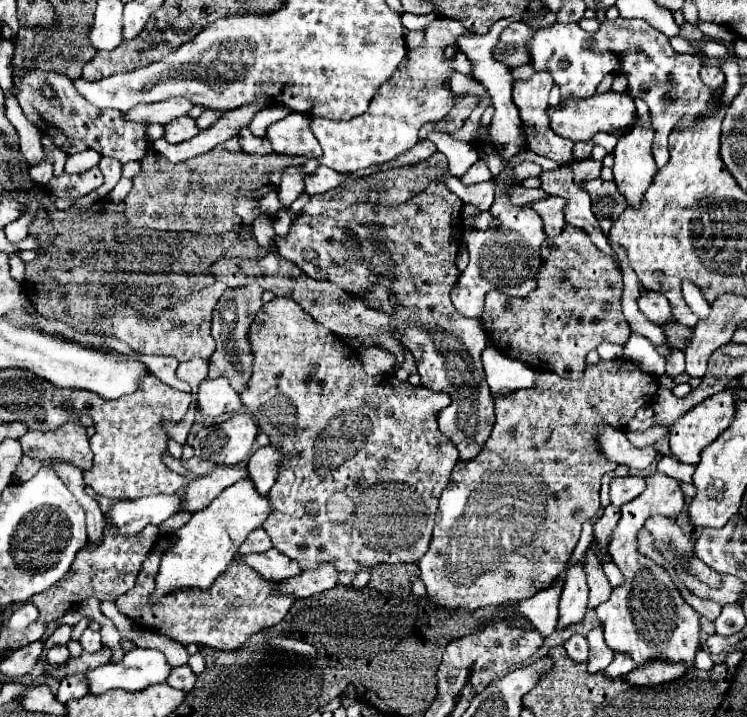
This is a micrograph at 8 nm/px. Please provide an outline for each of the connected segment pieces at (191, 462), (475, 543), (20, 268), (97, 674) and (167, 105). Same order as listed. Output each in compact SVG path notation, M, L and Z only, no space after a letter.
M192 457L192 459L188 459L188 461L182 459L182 463L184 463L184 467L186 467L188 471L194 471L194 473L198 473L198 475L208 475L208 473L214 469L212 463L202 461L202 459L196 459L196 457Z
M612 359L612 361L598 361L596 365L588 365L584 375L578 381L572 379L564 379L556 373L544 371L538 377L538 383L530 389L518 389L518 391L510 391L506 395L498 395L494 397L494 413L496 413L496 423L494 429L488 437L488 441L484 443L484 447L480 449L480 453L470 459L470 461L462 461L462 467L456 467L456 473L452 475L452 485L448 489L444 489L442 497L440 497L440 505L436 511L436 525L434 525L434 535L430 541L430 549L426 551L426 555L418 561L420 567L420 575L422 581L426 585L428 597L442 607L448 609L468 609L474 611L478 607L486 607L486 605L502 605L506 601L524 601L528 597L532 597L534 593L538 593L540 589L546 589L564 569L566 561L570 559L578 539L580 539L580 531L584 521L588 521L590 517L594 517L600 509L600 481L602 475L606 475L608 471L614 471L616 465L612 465L610 461L604 461L604 457L600 457L598 449L596 449L596 425L598 423L610 423L616 425L618 429L624 429L628 425L628 421L636 415L636 411L644 405L650 403L650 399L656 395L658 391L658 377L652 377L644 371L640 371L634 363L630 363L628 359Z
M16 252L10 255L10 274L13 279L16 279L19 283L24 283L25 265L21 261L20 252Z
M132 649L126 653L120 663L110 663L100 669L88 671L86 677L90 681L90 693L98 695L108 689L126 689L126 691L140 691L154 683L164 683L170 665L166 657L156 649Z
M172 97L160 103L150 103L150 105L138 105L132 111L124 113L128 119L138 121L138 123L160 123L166 125L182 115L188 115L194 103L188 97Z

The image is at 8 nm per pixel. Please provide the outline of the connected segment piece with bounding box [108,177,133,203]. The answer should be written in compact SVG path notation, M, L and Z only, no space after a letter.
M121 177L120 183L116 185L116 189L108 195L108 199L110 201L114 201L114 203L122 203L124 201L124 197L128 195L128 191L130 191L130 187L133 186L133 182L129 178Z

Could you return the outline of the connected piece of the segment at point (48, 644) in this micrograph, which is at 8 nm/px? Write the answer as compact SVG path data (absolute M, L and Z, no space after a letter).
M61 625L56 629L56 631L49 637L49 639L45 642L44 650L39 658L40 662L45 662L48 650L56 644L67 645L70 640L70 636L72 633L74 626L70 625Z

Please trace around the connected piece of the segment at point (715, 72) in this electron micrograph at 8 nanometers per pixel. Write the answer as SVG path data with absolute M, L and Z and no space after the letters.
M704 65L700 69L700 79L704 81L704 85L708 85L710 89L718 89L724 83L724 73L718 67L708 67Z

